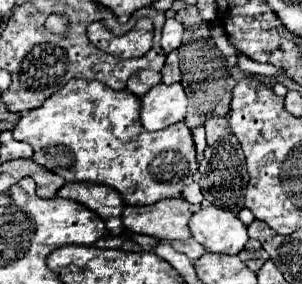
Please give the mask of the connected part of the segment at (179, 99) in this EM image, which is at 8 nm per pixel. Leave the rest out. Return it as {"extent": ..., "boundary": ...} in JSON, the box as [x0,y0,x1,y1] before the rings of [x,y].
{"extent":[141,84,187,132],"boundary":[[[157,84],[141,98],[141,124],[147,132],[183,122],[187,114],[187,94],[181,84]]]}

